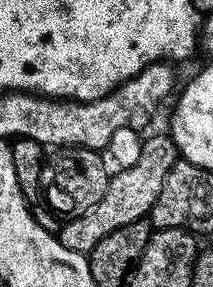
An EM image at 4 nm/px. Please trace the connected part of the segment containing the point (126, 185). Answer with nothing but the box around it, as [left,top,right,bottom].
[59,133,179,255]

